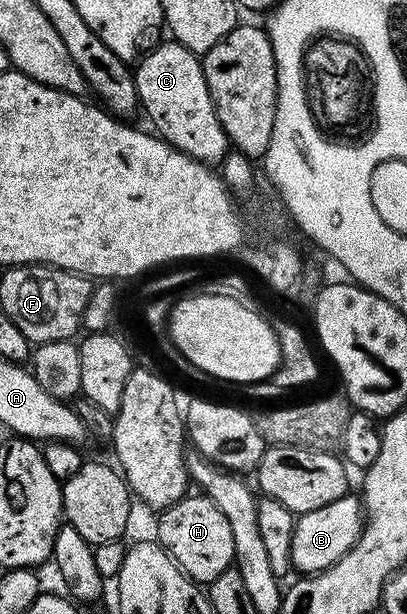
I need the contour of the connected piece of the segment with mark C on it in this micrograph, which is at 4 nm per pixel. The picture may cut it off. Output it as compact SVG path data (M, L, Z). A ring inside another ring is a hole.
M175 42L167 43L158 45L153 52L148 52L145 56L143 53L135 65L139 107L142 112L144 108L149 122L153 124L151 127L173 148L193 156L201 164L219 165L230 151L230 145L228 135L218 122L216 107L206 86L201 57L186 50L186 46Z

